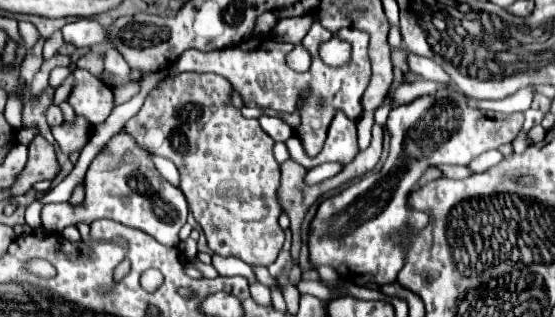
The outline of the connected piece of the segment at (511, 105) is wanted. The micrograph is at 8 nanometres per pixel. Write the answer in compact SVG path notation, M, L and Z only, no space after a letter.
M525 87L513 95L509 95L503 101L479 101L479 99L471 99L471 105L475 107L483 107L483 109L495 109L501 113L515 113L515 111L527 111L531 107L535 95L535 87Z

